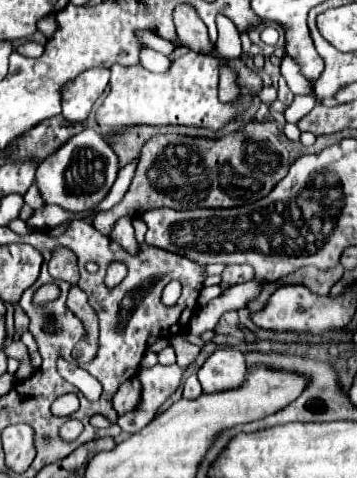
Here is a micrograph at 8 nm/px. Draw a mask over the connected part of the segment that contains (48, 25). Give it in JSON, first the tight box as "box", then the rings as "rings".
{"box":[38,16,58,40],"rings":[[[46,16],[46,18],[42,18],[42,22],[38,22],[38,30],[50,40],[50,38],[54,36],[54,32],[58,30],[58,26],[56,26],[56,22],[54,22],[54,16]]]}

